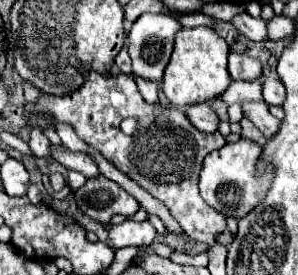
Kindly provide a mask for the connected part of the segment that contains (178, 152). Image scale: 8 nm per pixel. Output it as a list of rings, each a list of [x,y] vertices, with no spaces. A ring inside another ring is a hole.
[[[90,71],[90,77],[78,91],[62,97],[42,95],[34,111],[48,111],[54,119],[70,123],[88,145],[96,147],[112,165],[116,165],[152,197],[162,201],[190,239],[212,245],[216,235],[226,231],[226,217],[212,209],[198,193],[202,161],[208,153],[226,143],[224,135],[220,131],[198,131],[182,109],[164,109],[160,105],[146,103],[132,75],[104,77]],[[126,117],[134,117],[138,121],[134,135],[126,135],[120,129],[120,123]]]

